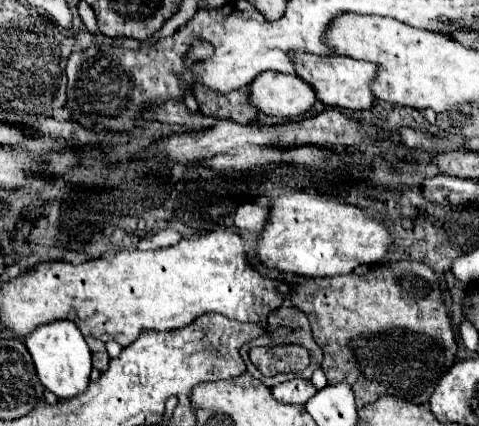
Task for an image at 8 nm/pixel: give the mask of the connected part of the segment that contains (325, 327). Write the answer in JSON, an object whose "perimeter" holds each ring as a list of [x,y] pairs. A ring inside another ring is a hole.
{"perimeter":[[[422,262],[380,264],[366,274],[346,274],[332,278],[310,278],[294,282],[290,294],[312,326],[316,344],[324,352],[322,370],[328,384],[346,382],[356,394],[358,408],[376,402],[382,394],[396,394],[414,404],[428,404],[436,384],[450,370],[456,356],[456,330],[452,326],[444,292],[434,270]]]}

